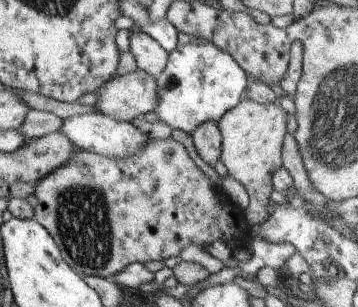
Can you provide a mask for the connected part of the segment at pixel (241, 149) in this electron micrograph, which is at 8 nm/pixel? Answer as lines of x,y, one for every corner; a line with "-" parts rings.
243,96
237,105
226,111
215,124
222,139
220,161
225,166
228,176
241,183
248,195
249,205
244,211
244,218
249,225
261,223
268,218
273,208
268,196
272,190
272,175
282,165
280,153
283,136
286,134
286,113
278,104
260,104

